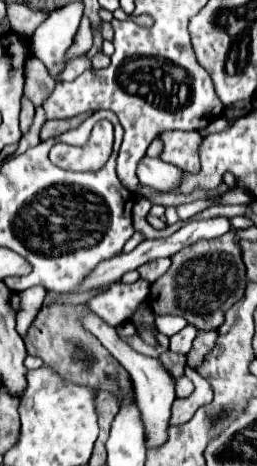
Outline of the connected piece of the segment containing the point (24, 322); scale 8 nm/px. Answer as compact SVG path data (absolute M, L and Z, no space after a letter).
M31 287L19 293L21 299L21 309L17 315L17 331L25 337L31 321L35 319L39 305L43 305L43 297L45 297L45 289L43 287Z

